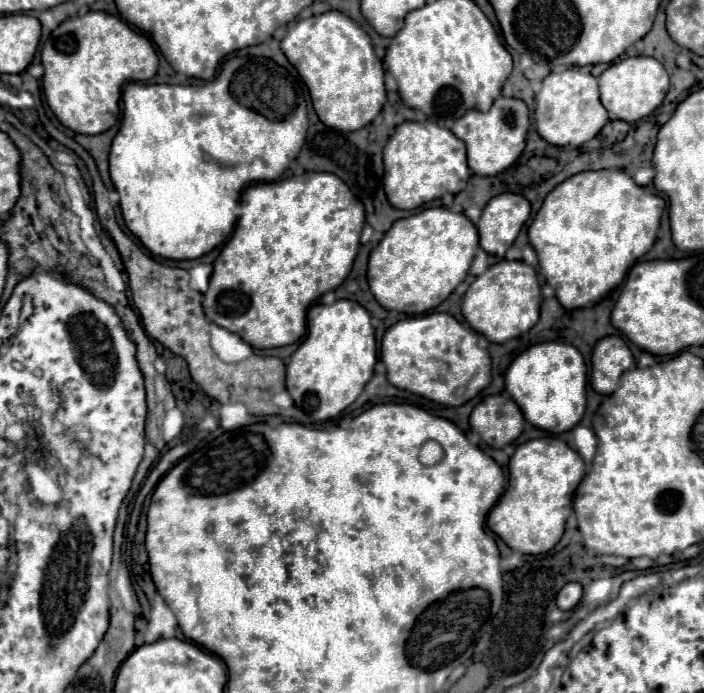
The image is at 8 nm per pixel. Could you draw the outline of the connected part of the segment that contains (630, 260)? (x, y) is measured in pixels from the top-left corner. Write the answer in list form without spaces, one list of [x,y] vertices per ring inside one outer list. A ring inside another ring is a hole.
[[[624,170],[578,172],[558,184],[546,196],[542,208],[528,228],[528,240],[538,254],[540,272],[554,288],[558,302],[568,310],[590,308],[596,304],[596,300],[602,300],[610,290],[614,290],[624,280],[630,266],[655,243],[664,206],[666,202],[660,196],[648,194]]]

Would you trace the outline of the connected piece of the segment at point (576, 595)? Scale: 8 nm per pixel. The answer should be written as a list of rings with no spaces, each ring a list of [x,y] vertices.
[[[568,582],[556,596],[556,604],[560,610],[572,610],[582,596],[582,586],[578,582]]]

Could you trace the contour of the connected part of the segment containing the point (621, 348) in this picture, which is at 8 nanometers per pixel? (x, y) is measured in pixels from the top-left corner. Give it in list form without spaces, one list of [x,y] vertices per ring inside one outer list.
[[[620,336],[602,338],[592,350],[590,386],[602,396],[610,396],[618,386],[622,372],[632,368],[632,364],[632,352]]]

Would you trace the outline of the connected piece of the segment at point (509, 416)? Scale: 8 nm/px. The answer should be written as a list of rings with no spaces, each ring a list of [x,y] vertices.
[[[494,394],[486,396],[472,410],[470,426],[488,446],[504,448],[520,436],[524,428],[524,416],[510,396]]]

